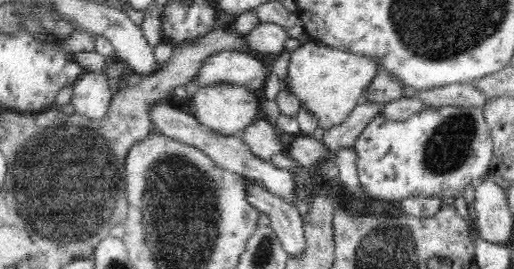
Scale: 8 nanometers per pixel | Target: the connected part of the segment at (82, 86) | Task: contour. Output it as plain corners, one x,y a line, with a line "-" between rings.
104,72
82,74
71,89
73,96
68,110
86,120
98,121
106,116
113,90

